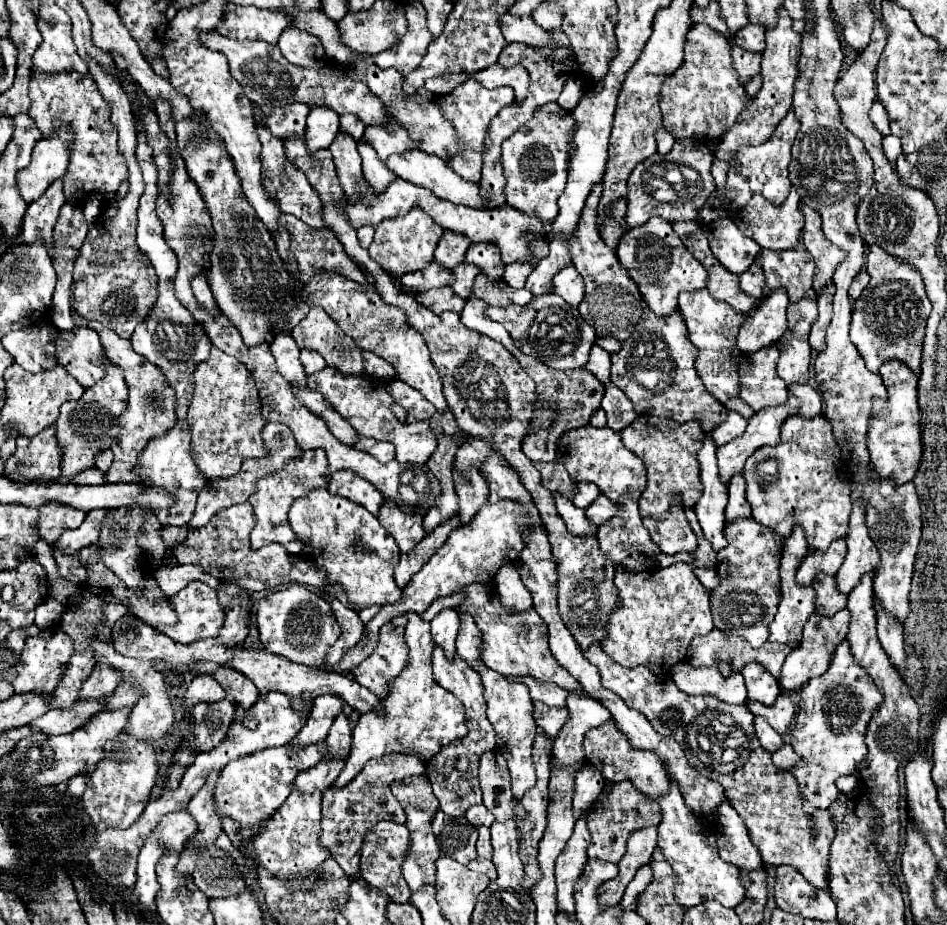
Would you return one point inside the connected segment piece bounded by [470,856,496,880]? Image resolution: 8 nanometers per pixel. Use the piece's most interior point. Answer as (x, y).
(483, 865)

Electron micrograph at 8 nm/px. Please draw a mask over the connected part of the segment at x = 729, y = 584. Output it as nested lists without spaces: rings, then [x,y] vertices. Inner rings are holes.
[[[736,518],[724,526],[724,536],[728,546],[718,552],[716,574],[720,576],[720,586],[710,590],[710,606],[714,626],[726,634],[736,634],[746,638],[754,648],[760,648],[768,640],[768,624],[778,610],[780,582],[778,582],[778,562],[780,562],[780,540],[774,530],[754,522],[754,518]],[[744,594],[754,594],[754,604],[744,604]]]

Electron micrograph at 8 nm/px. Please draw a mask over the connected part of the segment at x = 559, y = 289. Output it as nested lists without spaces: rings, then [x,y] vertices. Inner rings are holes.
[[[572,264],[562,268],[554,276],[554,294],[562,296],[574,308],[582,302],[582,298],[584,298],[584,282],[582,282],[582,276],[576,272],[576,268]]]

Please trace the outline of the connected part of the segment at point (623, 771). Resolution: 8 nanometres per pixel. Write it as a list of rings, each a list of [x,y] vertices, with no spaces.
[[[606,722],[600,728],[588,730],[584,736],[584,750],[588,762],[608,780],[608,782],[624,782],[630,780],[638,792],[646,794],[646,798],[658,802],[664,794],[670,792],[670,780],[662,768],[660,758],[654,752],[642,752],[634,750],[628,744],[628,738],[622,736],[622,732],[614,726],[614,722]]]

